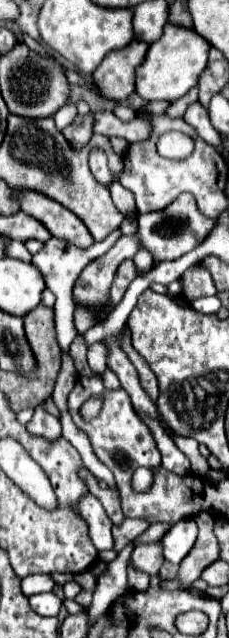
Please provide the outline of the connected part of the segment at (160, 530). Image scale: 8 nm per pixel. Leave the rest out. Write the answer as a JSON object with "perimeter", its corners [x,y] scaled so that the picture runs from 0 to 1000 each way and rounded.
{"perimeter":[[[677,820],[677,823],[659,823],[659,826],[624,835],[624,842],[598,842],[590,854],[690,848],[729,835],[729,832],[738,832],[738,829],[747,829],[738,820]]]}

